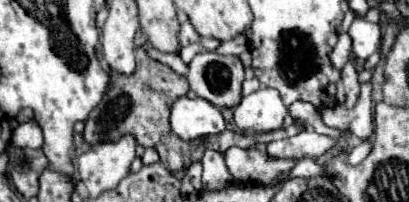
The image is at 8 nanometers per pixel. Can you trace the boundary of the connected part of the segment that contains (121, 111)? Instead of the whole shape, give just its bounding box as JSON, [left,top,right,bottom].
[83,45,205,171]

